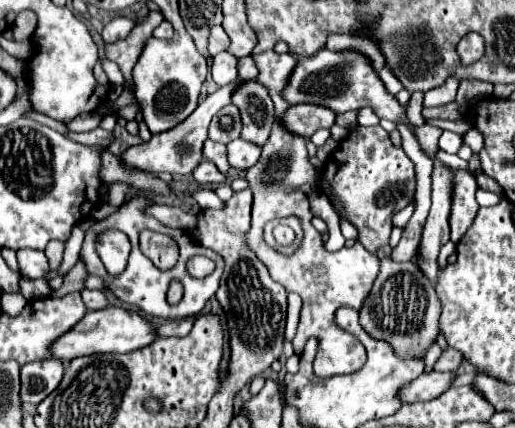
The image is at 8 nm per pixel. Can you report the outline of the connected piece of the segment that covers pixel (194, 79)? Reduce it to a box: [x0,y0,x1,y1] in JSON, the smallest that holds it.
[133,29,207,135]

